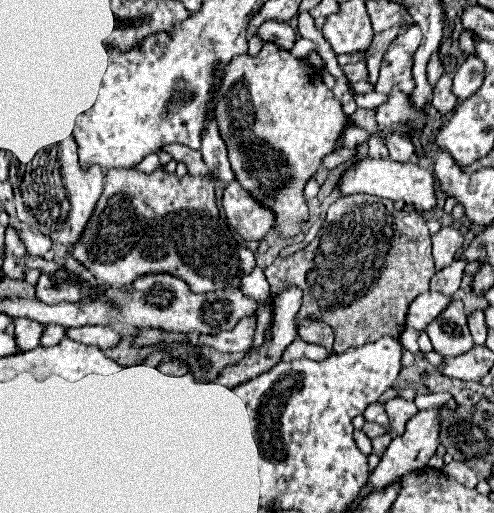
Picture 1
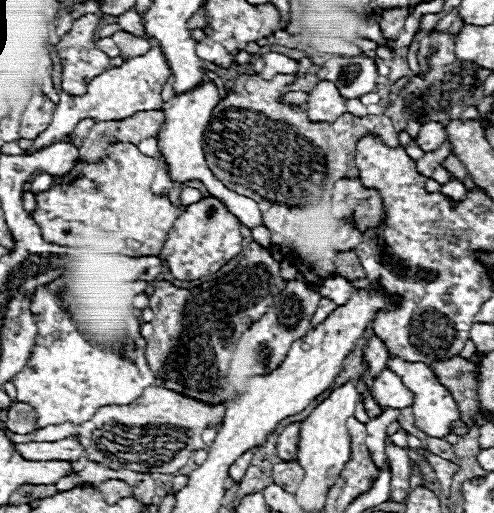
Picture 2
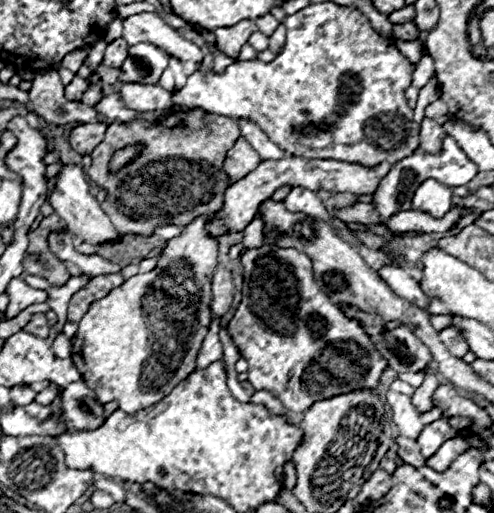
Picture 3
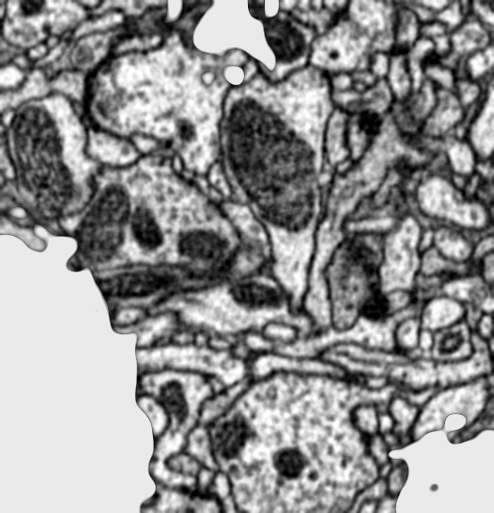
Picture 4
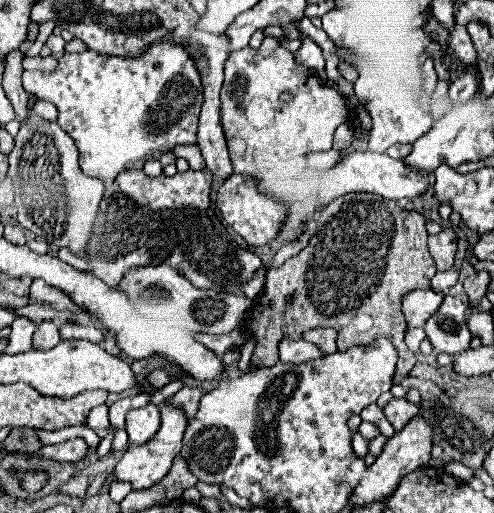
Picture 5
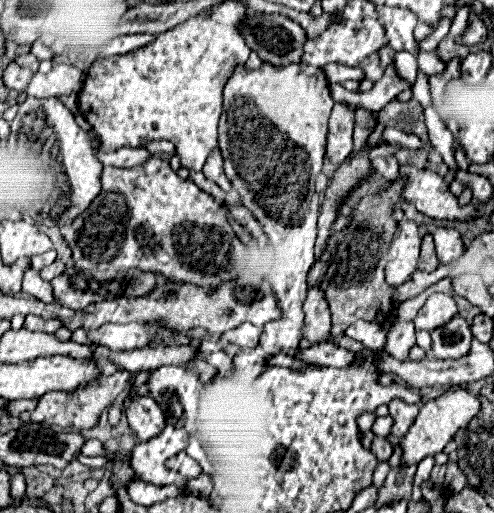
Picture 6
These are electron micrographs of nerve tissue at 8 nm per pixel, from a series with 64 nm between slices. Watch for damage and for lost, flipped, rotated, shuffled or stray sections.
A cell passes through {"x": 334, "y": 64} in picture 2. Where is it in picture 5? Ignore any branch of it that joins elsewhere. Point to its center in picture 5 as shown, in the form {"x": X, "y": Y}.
{"x": 447, "y": 330}

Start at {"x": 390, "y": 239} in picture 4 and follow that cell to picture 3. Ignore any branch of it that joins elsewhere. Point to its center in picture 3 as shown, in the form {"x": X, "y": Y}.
{"x": 122, "y": 156}

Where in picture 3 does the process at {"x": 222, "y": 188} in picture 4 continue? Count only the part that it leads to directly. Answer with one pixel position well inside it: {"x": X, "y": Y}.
{"x": 210, "y": 351}

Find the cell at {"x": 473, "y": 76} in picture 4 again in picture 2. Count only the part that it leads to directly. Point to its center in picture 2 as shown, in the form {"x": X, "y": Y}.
{"x": 130, "y": 21}

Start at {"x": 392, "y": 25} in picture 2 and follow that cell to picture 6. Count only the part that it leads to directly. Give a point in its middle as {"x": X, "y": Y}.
{"x": 481, "y": 362}

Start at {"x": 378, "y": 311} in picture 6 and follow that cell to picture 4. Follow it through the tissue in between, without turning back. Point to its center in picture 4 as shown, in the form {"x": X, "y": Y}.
{"x": 353, "y": 275}

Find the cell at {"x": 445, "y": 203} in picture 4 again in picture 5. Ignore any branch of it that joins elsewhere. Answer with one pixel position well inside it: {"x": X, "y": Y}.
{"x": 364, "y": 172}

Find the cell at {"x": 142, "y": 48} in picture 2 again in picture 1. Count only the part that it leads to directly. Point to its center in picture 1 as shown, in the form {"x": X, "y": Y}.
{"x": 445, "y": 102}

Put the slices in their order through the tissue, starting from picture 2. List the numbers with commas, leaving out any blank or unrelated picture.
2, 5, 1, 3, 6, 4

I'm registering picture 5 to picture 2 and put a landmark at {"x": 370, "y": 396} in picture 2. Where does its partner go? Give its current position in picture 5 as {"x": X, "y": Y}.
{"x": 134, "y": 404}

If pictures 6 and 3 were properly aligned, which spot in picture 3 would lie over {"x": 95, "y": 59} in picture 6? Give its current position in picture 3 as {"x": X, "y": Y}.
{"x": 235, "y": 505}

